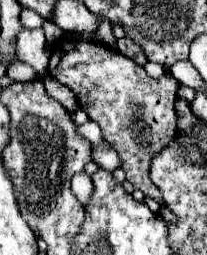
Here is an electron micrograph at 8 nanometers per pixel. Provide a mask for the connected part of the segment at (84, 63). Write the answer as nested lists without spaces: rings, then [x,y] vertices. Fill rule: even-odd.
[[[65,40],[57,44],[51,52],[47,70],[55,80],[75,94],[87,116],[101,126],[103,138],[121,156],[121,168],[125,170],[127,180],[145,196],[165,204],[163,194],[149,178],[149,168],[153,156],[157,156],[171,142],[171,138],[175,138],[175,94],[179,82],[173,76],[161,76],[155,80],[121,52],[109,50],[97,42],[77,40]]]

